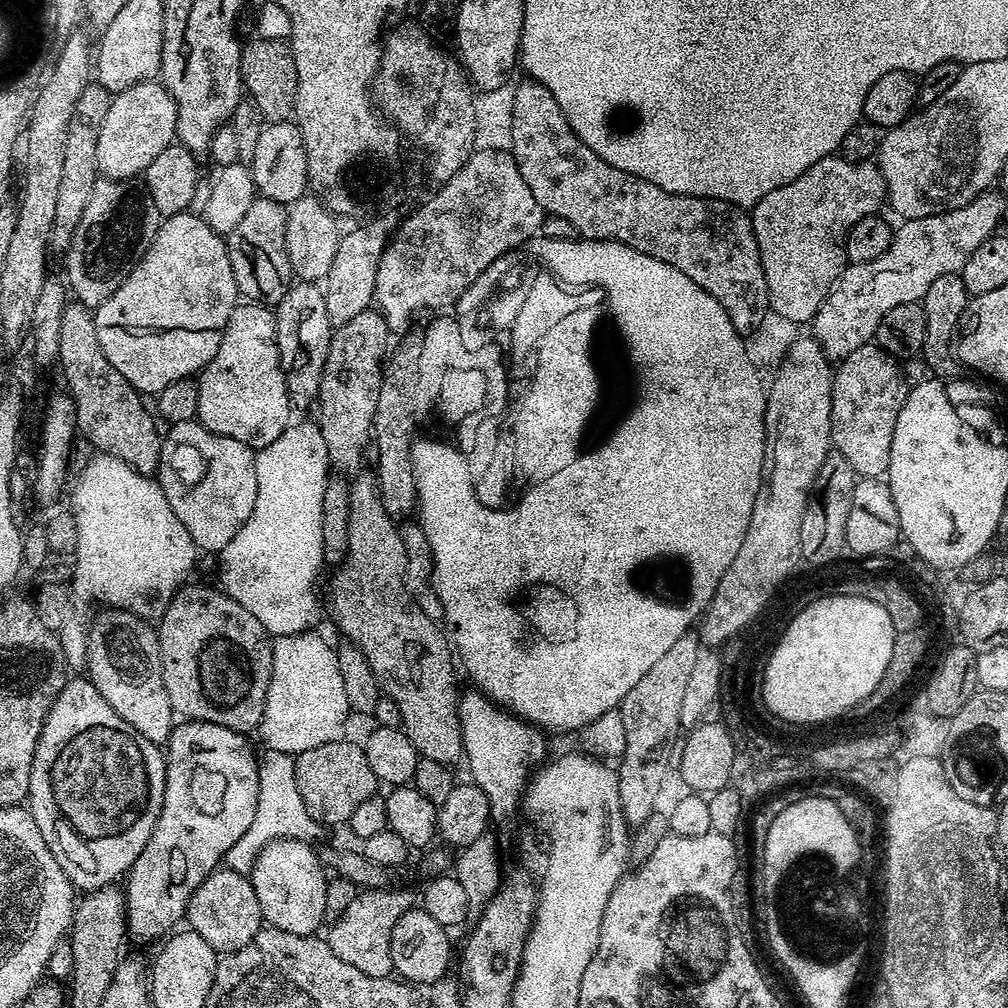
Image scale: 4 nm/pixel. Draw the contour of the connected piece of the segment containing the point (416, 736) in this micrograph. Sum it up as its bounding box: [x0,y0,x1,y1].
[328,471,464,766]

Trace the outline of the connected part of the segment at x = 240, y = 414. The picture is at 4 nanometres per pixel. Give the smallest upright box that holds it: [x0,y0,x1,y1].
[197,303,294,450]

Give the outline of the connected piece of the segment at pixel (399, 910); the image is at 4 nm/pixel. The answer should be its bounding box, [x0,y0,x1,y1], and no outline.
[326,886,414,978]

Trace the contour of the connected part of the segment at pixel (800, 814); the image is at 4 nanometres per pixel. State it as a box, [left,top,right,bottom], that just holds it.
[762,794,862,886]

